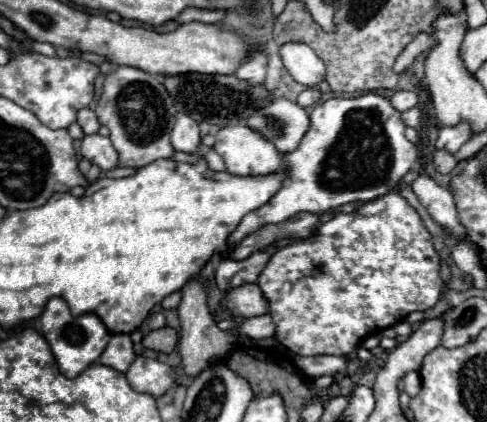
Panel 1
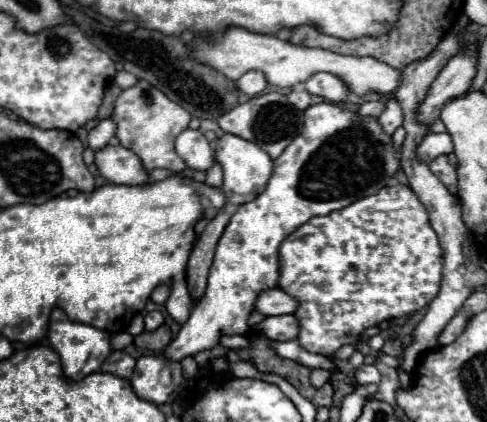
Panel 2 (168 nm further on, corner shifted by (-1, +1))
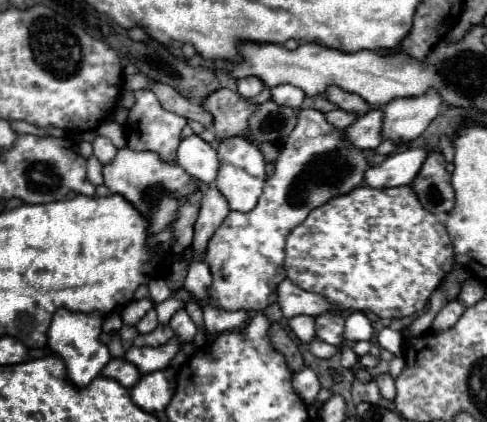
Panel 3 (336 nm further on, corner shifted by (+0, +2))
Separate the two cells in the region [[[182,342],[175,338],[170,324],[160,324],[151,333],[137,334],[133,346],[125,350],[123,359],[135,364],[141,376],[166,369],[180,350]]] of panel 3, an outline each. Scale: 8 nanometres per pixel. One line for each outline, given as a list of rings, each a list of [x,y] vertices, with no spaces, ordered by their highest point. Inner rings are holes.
[[[160,324],[151,333],[137,334],[133,341],[135,347],[160,347],[175,338],[175,332],[170,324]]]
[[[173,338],[160,347],[131,346],[125,350],[123,359],[135,364],[141,376],[147,375],[148,372],[166,369],[180,350],[181,344],[177,338]]]

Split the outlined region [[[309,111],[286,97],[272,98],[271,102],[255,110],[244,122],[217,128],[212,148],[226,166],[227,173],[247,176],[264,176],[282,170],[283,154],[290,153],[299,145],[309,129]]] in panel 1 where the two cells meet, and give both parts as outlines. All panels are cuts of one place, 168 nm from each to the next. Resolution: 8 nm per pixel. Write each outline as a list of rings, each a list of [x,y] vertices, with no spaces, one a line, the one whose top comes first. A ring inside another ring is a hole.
[[[286,97],[272,98],[271,102],[255,110],[251,117],[244,119],[244,124],[263,136],[264,140],[275,145],[279,153],[290,153],[299,145],[304,133],[309,129],[309,111],[300,107],[296,102],[289,101]]]
[[[244,122],[215,129],[214,138],[216,140],[212,148],[223,159],[226,171],[231,175],[264,176],[283,169],[283,154],[277,151],[275,145],[259,136],[259,133],[248,128]]]

